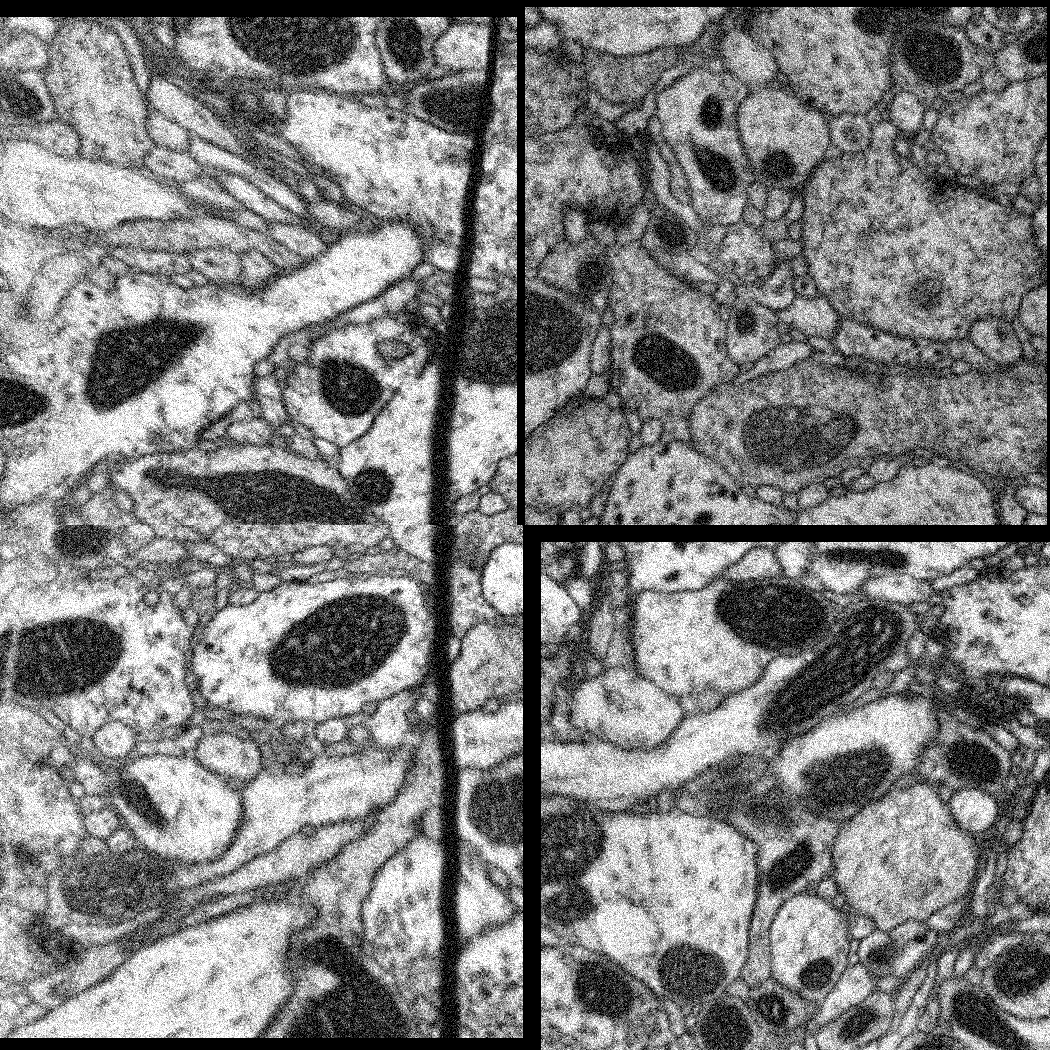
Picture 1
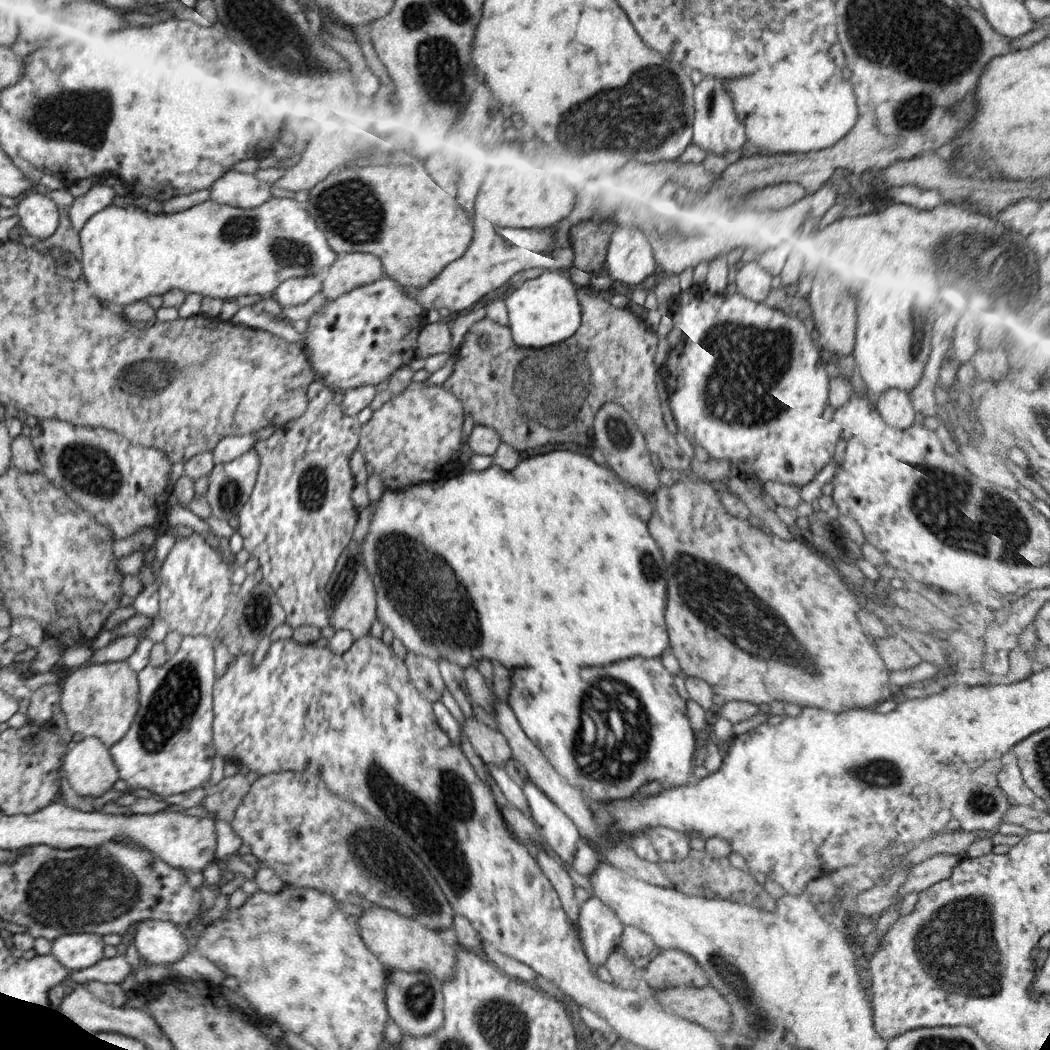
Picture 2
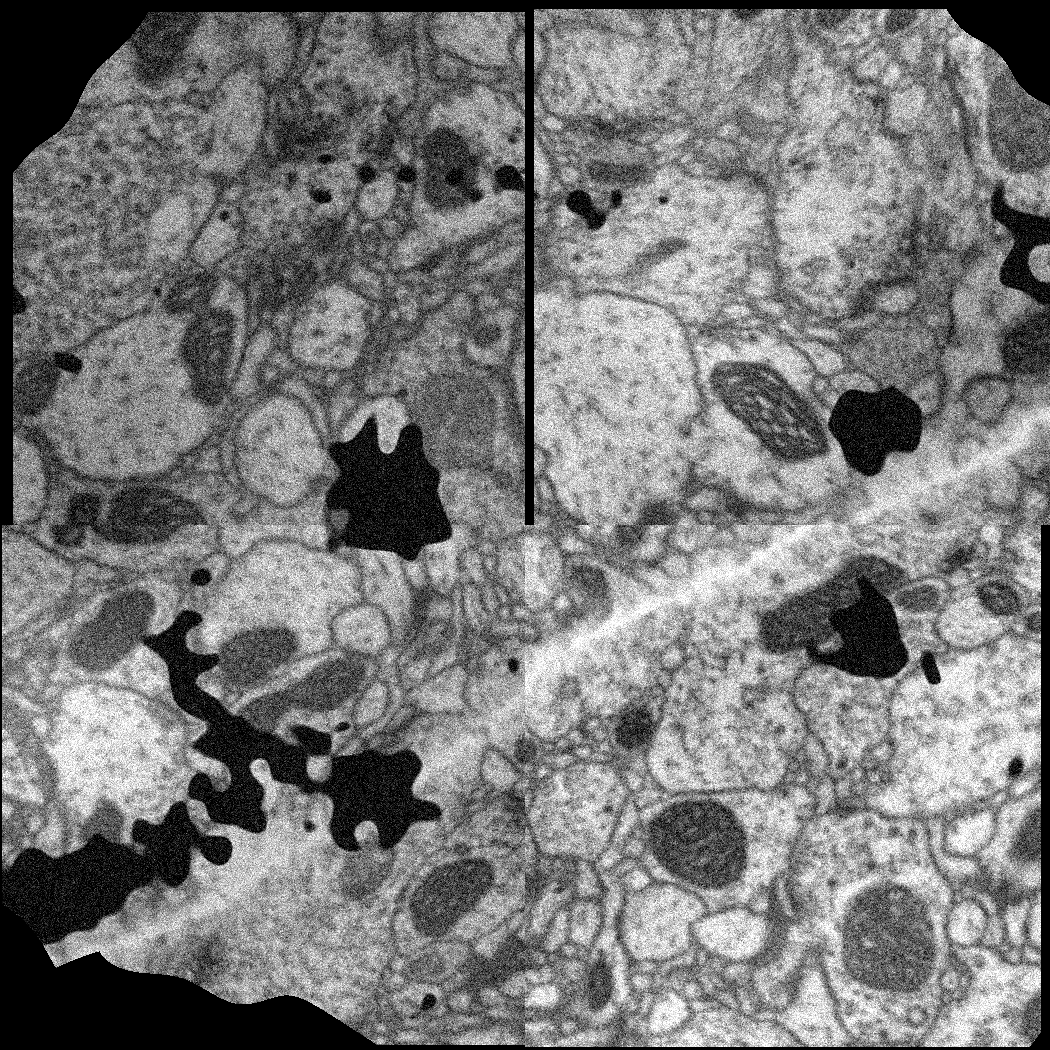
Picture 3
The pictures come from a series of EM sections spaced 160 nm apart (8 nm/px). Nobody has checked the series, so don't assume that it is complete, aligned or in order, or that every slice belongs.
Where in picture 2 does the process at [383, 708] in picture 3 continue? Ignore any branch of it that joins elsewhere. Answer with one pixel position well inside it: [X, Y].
[295, 291]

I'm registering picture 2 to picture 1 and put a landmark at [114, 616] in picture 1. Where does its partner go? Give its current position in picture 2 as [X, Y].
[893, 530]

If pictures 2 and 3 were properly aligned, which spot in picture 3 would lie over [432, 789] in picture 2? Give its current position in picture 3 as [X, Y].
[826, 568]

